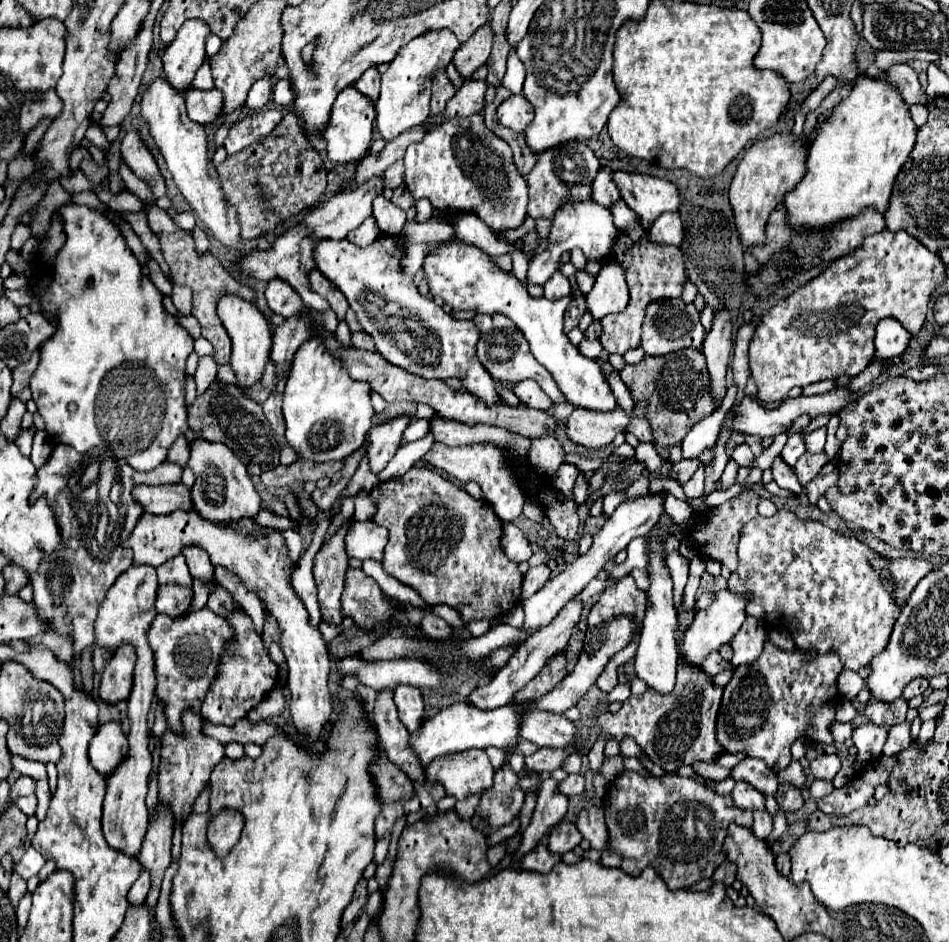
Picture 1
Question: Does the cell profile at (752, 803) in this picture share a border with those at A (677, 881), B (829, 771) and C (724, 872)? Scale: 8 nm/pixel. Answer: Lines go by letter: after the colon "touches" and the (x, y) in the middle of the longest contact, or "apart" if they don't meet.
A: touches (739, 807)
B: apart
C: apart

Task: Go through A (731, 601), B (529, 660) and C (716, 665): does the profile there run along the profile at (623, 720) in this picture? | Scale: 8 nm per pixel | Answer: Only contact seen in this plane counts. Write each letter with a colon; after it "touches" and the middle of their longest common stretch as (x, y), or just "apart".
A: touches (689, 663)
B: apart
C: touches (705, 673)

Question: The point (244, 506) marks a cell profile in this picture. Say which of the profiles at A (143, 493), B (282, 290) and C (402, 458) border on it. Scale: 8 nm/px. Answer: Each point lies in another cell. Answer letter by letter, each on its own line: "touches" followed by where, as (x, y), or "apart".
A: touches (191, 497)
B: apart
C: apart

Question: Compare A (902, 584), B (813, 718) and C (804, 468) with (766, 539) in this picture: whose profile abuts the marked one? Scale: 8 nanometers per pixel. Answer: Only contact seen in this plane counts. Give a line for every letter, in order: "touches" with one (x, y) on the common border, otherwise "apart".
A: touches (890, 575)
B: touches (837, 654)
C: apart

